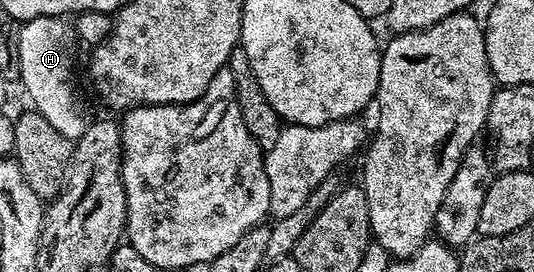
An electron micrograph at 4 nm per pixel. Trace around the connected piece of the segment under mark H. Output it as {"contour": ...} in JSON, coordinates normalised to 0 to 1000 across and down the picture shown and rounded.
{"contour":[[[116,59],[62,66],[37,96],[36,305],[58,364],[60,397],[73,408],[99,474],[135,518],[155,496],[167,449],[152,408],[139,305],[144,162],[139,96]]]}

